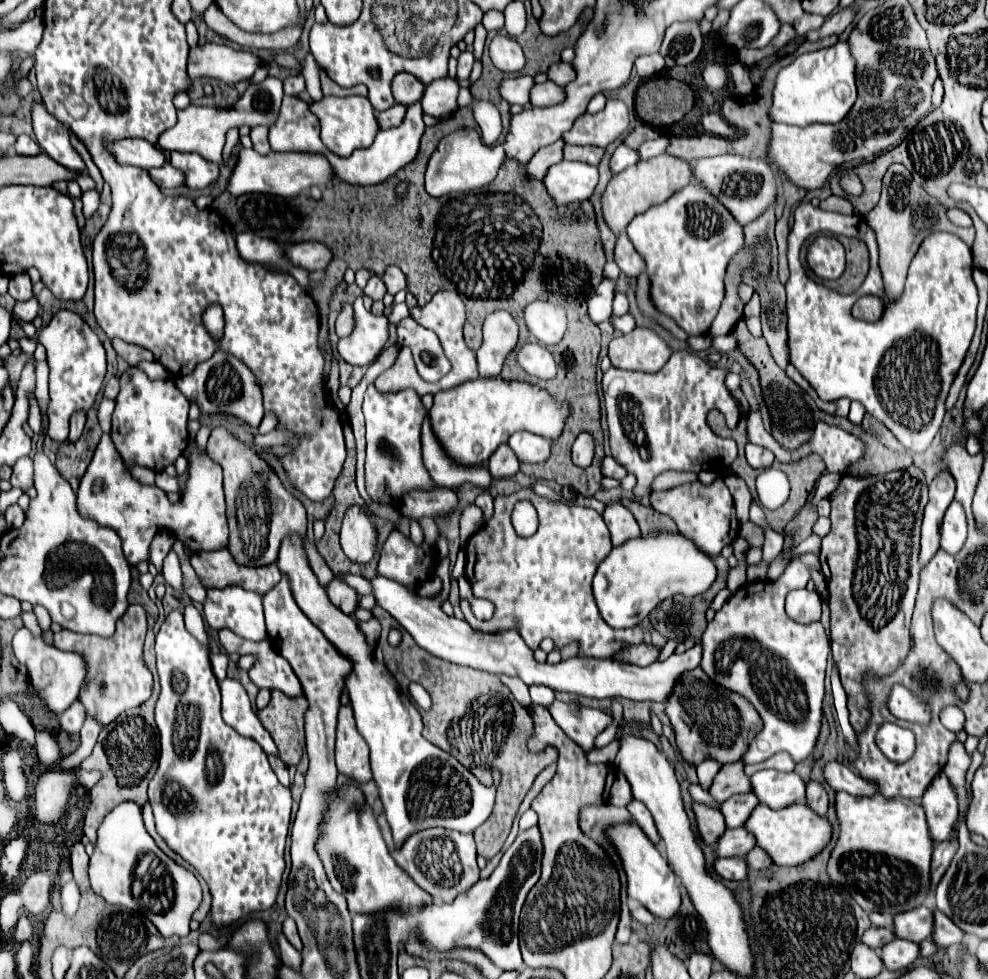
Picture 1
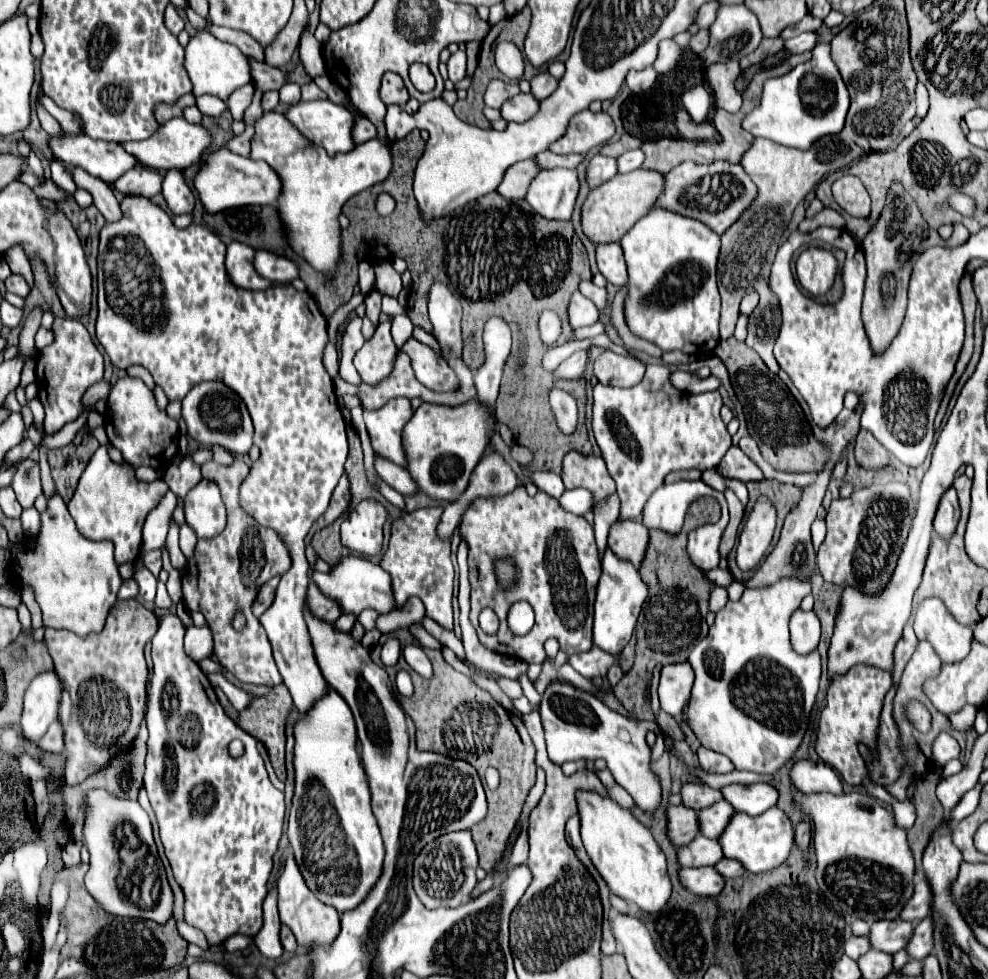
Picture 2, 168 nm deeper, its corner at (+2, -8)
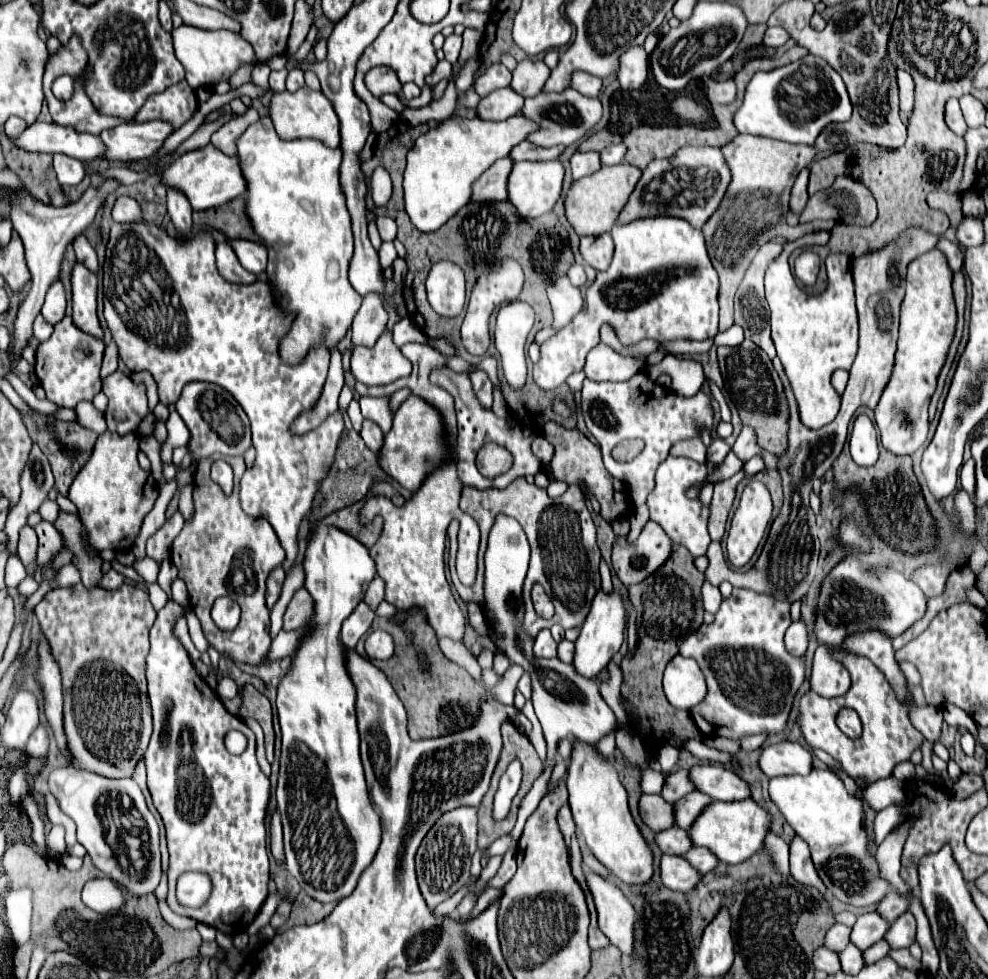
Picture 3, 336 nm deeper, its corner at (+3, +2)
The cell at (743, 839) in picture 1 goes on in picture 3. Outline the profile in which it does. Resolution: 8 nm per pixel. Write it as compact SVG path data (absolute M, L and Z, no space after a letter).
M678 826L662 830L656 836L656 842L664 854L676 854L676 856L684 856L694 846L688 830L682 830Z

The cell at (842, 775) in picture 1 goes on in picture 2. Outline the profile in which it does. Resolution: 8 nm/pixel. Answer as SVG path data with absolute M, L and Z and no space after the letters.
M797 760L789 770L789 780L797 790L801 790L805 794L815 794L815 792L843 794L841 778L825 762Z

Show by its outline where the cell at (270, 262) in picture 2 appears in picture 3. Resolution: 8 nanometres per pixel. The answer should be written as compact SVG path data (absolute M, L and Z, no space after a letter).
M230 240L240 264L252 272L252 274L262 274L266 272L266 264L268 264L268 250L258 244L258 242L250 242L250 240Z

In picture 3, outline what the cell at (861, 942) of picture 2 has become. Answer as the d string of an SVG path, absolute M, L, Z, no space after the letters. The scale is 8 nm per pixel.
M844 924L832 926L832 930L828 930L828 934L826 934L826 948L836 950L836 952L844 950L850 944L850 934L852 934L852 928L848 928Z

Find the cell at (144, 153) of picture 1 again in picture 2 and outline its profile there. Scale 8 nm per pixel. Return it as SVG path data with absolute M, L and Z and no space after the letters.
M85 134L49 136L49 148L57 160L79 166L107 184L113 184L119 176L137 164L137 160L127 154L121 144L93 140Z

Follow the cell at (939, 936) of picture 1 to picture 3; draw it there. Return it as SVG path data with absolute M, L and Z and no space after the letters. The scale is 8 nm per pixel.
M912 912L902 914L894 924L892 930L884 936L892 948L908 948L910 944L916 942L916 918Z

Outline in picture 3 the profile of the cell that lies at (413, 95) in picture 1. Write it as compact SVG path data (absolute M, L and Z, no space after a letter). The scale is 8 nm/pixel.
M376 66L366 74L366 86L374 96L382 94L398 94L402 90L400 80L396 78L394 70L390 66Z

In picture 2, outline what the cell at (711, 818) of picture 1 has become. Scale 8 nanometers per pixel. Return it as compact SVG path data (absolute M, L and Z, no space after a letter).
M667 806L667 838L673 846L689 844L699 834L697 812L685 806Z

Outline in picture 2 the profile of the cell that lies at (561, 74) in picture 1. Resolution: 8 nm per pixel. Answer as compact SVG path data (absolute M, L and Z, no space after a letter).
M543 72L543 74L537 74L529 80L531 84L531 94L537 98L537 100L543 100L547 98L555 88L557 88L557 80L549 74L549 72Z

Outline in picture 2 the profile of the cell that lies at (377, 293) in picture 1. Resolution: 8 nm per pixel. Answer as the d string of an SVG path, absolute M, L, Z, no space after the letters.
M373 290L367 298L365 298L365 308L367 308L367 318L377 326L379 324L379 314L381 314L381 292Z

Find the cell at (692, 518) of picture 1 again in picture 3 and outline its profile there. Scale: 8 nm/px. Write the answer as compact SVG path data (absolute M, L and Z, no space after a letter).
M668 456L656 470L656 486L652 494L648 496L648 508L650 508L650 520L658 522L662 530L668 534L668 538L674 544L680 544L688 548L688 552L698 558L704 556L710 544L710 534L708 534L708 518L710 518L710 508L702 504L700 498L688 498L686 492L694 486L704 484L706 480L706 466L698 462L688 462L688 458L672 458Z

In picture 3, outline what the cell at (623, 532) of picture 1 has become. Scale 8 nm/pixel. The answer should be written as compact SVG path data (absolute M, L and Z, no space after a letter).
M646 522L638 540L628 542L626 536L618 536L612 548L612 568L616 570L624 586L642 582L652 570L664 564L672 550L672 540L656 522Z

